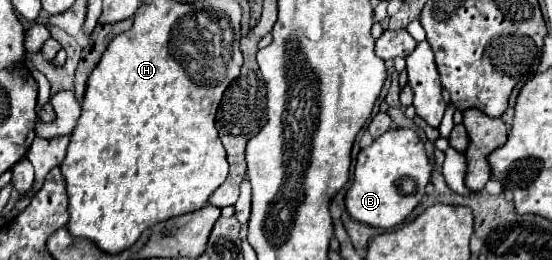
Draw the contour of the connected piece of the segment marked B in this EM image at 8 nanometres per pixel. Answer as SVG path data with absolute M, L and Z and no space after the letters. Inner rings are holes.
M388 130L384 136L374 140L368 148L360 150L354 168L354 182L346 192L346 210L348 214L368 226L390 230L402 224L412 210L420 204L422 196L426 194L424 188L430 182L432 164L426 156L424 142L414 130ZM402 180L414 180L416 190L412 194L402 192Z

